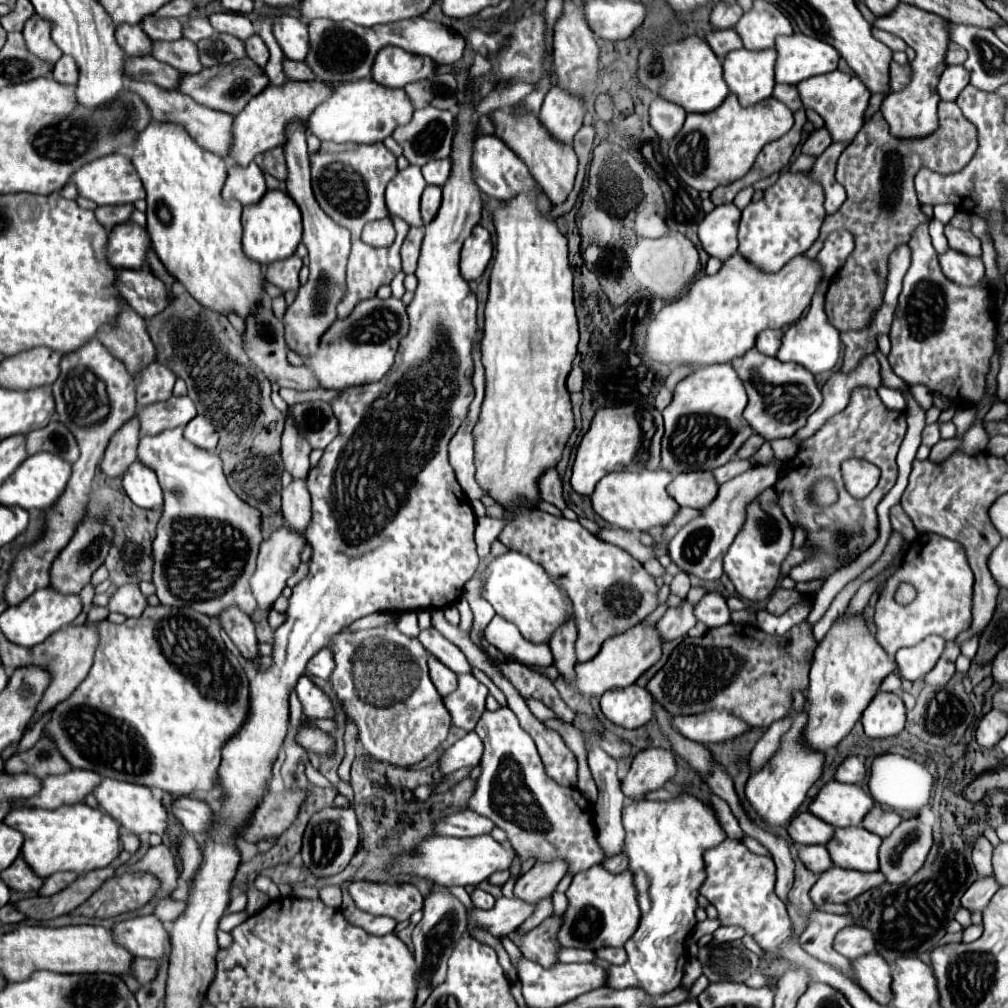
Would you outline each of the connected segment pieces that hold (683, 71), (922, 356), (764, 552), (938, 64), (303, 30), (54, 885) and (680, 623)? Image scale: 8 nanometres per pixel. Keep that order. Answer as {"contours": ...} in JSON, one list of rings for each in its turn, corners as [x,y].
{"contours":[[[[688,37],[680,43],[672,45],[650,45],[642,49],[638,59],[638,79],[644,87],[656,91],[684,107],[688,113],[708,113],[720,107],[720,103],[730,93],[724,77],[722,77],[722,63],[708,47],[708,43],[700,37]]],[[[920,225],[908,243],[912,263],[904,275],[904,289],[894,313],[888,361],[892,371],[908,385],[922,383],[952,401],[978,403],[984,395],[984,377],[994,353],[994,317],[988,311],[992,297],[986,279],[970,289],[958,287],[940,271],[930,243],[928,225]]],[[[774,489],[762,491],[752,503],[748,503],[746,521],[724,557],[724,573],[730,577],[742,599],[762,601],[774,591],[780,579],[780,563],[792,549],[792,535],[794,527],[778,507]]],[[[898,3],[898,7],[890,13],[890,15],[882,15],[876,17],[874,25],[878,29],[890,31],[898,37],[902,37],[914,51],[916,51],[916,59],[910,63],[912,67],[912,79],[910,83],[902,89],[902,91],[894,91],[890,93],[884,101],[882,101],[882,115],[890,125],[890,133],[898,135],[898,137],[926,137],[928,133],[932,133],[938,127],[938,117],[936,117],[936,107],[938,107],[938,93],[936,93],[936,83],[938,77],[942,75],[942,71],[946,69],[944,63],[944,53],[948,47],[948,31],[944,27],[944,19],[928,13],[924,9],[918,9],[914,5],[908,3]]],[[[290,15],[276,17],[274,37],[288,59],[304,61],[304,55],[308,55],[308,25],[298,17]]],[[[56,873],[56,875],[50,875],[44,881],[44,887],[40,889],[40,895],[54,895],[54,893],[62,891],[64,887],[68,887],[76,879],[78,879],[76,873]]],[[[682,601],[680,607],[668,609],[664,613],[664,617],[658,621],[656,627],[662,641],[672,641],[684,637],[694,625],[696,625],[696,617],[692,613],[692,605],[688,601]]]]}

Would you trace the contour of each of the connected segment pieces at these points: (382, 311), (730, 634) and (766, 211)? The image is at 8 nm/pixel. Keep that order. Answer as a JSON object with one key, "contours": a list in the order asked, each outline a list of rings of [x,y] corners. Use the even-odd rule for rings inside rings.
{"contours":[[[[364,299],[346,319],[336,319],[332,327],[320,337],[318,349],[312,357],[304,357],[308,367],[322,389],[344,389],[350,385],[364,385],[378,381],[394,363],[398,341],[408,333],[406,305],[396,299]]],[[[728,623],[724,627],[710,629],[704,637],[684,637],[684,641],[670,653],[666,665],[648,681],[646,689],[654,701],[670,715],[698,715],[704,711],[728,711],[750,727],[768,727],[782,719],[790,709],[790,693],[800,689],[806,693],[810,657],[816,649],[816,641],[806,623],[792,627],[784,637],[772,637],[754,625]]],[[[808,173],[780,175],[780,179],[764,191],[764,196],[758,203],[750,203],[742,211],[742,221],[738,229],[738,253],[744,255],[744,259],[748,259],[754,267],[760,267],[766,273],[780,271],[784,263],[804,253],[816,239],[818,229],[822,227],[822,221],[826,217],[822,203],[824,203],[822,187],[814,183],[808,177]]]]}

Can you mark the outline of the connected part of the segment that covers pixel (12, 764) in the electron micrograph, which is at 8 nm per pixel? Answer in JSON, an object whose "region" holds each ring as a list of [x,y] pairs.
{"region":[[[40,737],[40,741],[28,749],[26,753],[18,753],[6,761],[6,773],[30,773],[42,779],[44,775],[56,775],[68,771],[70,765],[60,757],[56,745],[48,737]]]}

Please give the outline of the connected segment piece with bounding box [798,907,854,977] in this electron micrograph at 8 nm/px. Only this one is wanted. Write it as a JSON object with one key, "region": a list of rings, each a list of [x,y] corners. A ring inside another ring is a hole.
{"region":[[[814,907],[810,913],[808,913],[808,923],[804,927],[804,931],[800,933],[800,945],[804,947],[804,951],[808,951],[810,955],[814,955],[816,959],[824,961],[824,963],[830,963],[834,965],[836,969],[844,971],[846,975],[852,977],[852,971],[850,971],[850,961],[842,955],[838,955],[834,949],[832,949],[832,939],[834,935],[850,925],[854,919],[852,915],[834,915],[834,913],[826,913],[818,907]]]}

